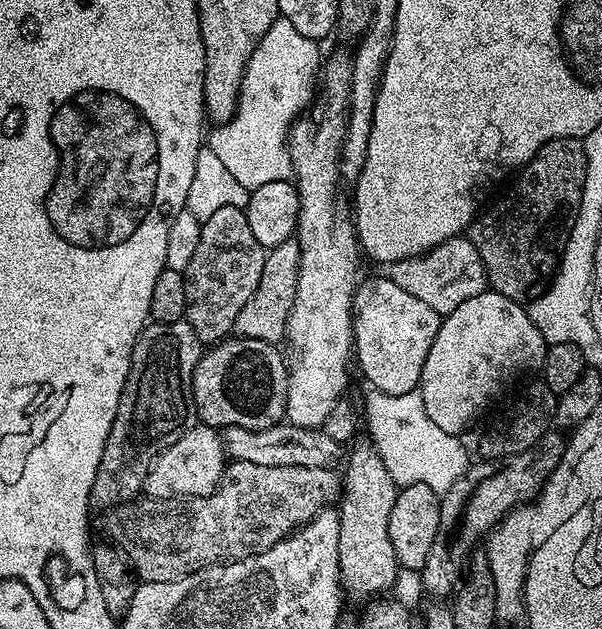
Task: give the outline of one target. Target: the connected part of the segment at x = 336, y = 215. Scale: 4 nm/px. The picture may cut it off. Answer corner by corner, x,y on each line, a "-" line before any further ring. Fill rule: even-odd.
349,54
334,55
327,63
325,60
320,71
320,90
305,114
294,120
288,140
290,157
294,161
293,178
296,180
300,197
296,238
298,248
302,250
296,301
286,326
286,339
294,350
294,360
291,358
288,363
290,380
286,419
293,427
325,428
328,413
332,413
332,405
336,405
347,394
350,367
352,371
354,292
360,286
358,266
364,263
364,259
360,254
353,218
348,214
347,208
346,211
342,208
342,203
338,200
338,183
340,184
342,138
346,136
346,121
350,113
353,65
354,60

